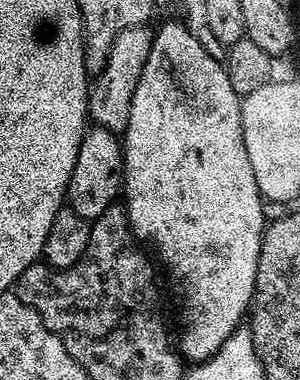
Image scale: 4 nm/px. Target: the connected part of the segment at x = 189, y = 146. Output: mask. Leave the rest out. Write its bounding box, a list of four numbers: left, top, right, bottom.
[123,22,267,364]

